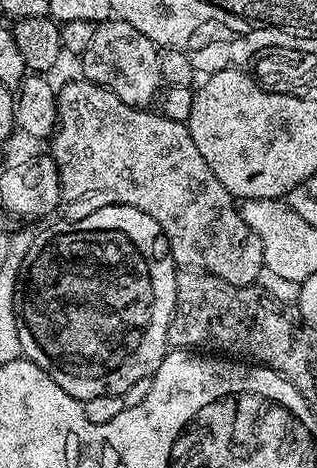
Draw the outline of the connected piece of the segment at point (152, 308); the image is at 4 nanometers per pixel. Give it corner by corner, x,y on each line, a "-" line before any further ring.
111,205
102,207
90,215
86,215
77,221
64,221
60,225
52,225
49,229
38,232
32,238
30,251
26,251
26,259
22,259
22,267
18,271
16,280
16,318
18,319
18,339
22,339
22,354
27,360
33,361
62,391
78,402
98,399
98,395
121,396
128,387
139,380
151,377
158,371
162,359
169,353
168,328
172,325
172,317
176,313
176,274
178,266
172,260
168,237
146,215
146,211
138,211
138,207
126,207
125,205

